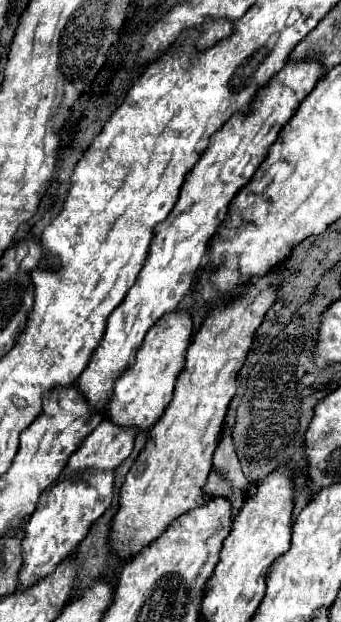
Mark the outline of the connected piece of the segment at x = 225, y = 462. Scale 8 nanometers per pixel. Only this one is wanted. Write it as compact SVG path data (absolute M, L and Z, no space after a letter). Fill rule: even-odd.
M223 430L223 434L221 434L221 440L219 440L217 450L213 454L213 470L225 474L231 480L233 486L237 486L237 488L249 488L247 478L241 472L241 464L239 464L237 452L235 452L235 444L233 444L231 432Z

